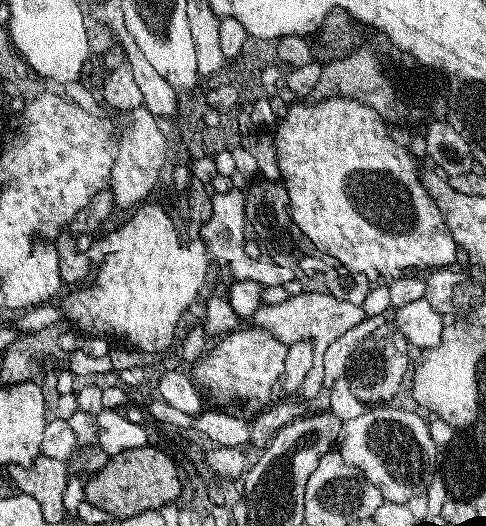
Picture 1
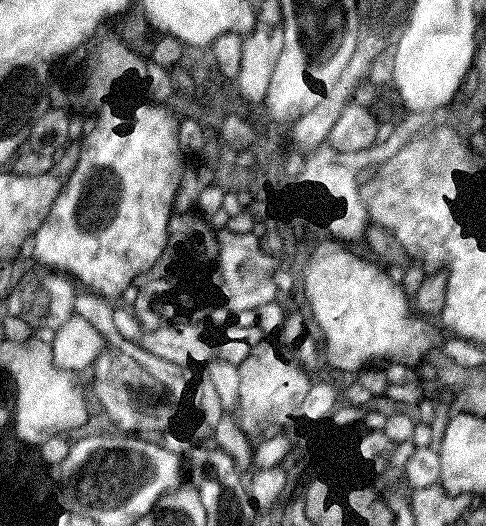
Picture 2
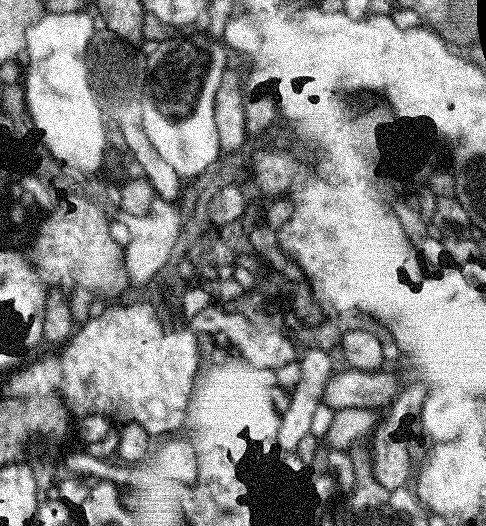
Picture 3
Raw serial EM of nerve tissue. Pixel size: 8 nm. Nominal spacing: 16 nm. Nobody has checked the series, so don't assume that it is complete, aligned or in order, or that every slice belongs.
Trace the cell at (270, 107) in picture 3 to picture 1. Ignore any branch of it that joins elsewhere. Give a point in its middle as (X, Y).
(233, 36)

